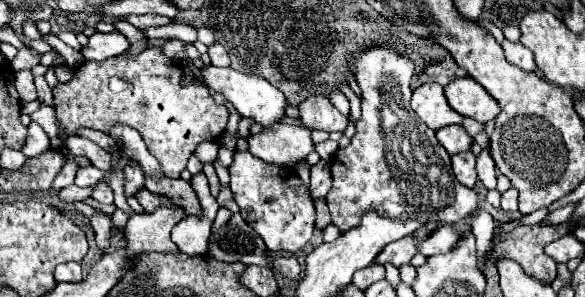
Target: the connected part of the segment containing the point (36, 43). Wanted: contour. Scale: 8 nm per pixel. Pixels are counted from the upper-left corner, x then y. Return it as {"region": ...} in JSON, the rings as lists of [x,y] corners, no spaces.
{"region":[[[23,36],[22,42],[40,54],[50,52],[51,50],[54,53],[55,57],[59,55],[52,47],[50,47],[49,44],[42,40],[31,40],[28,37]]]}

